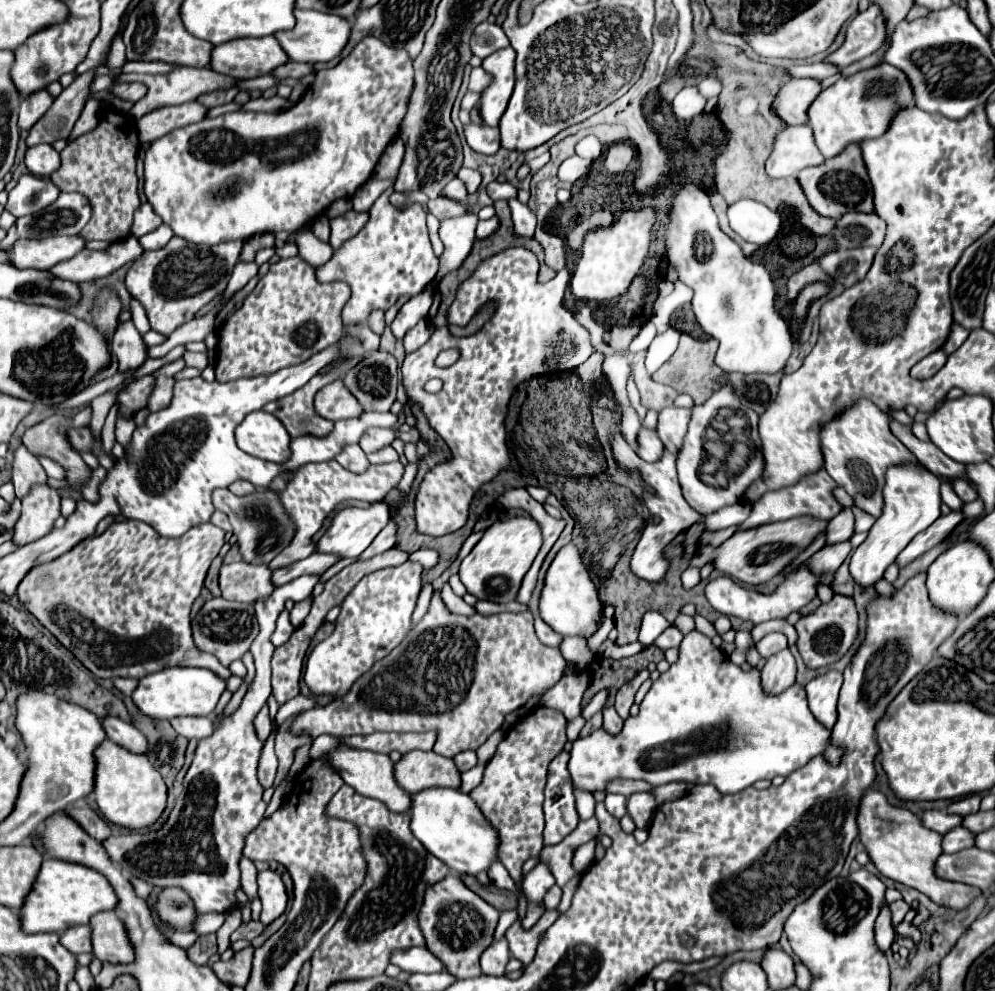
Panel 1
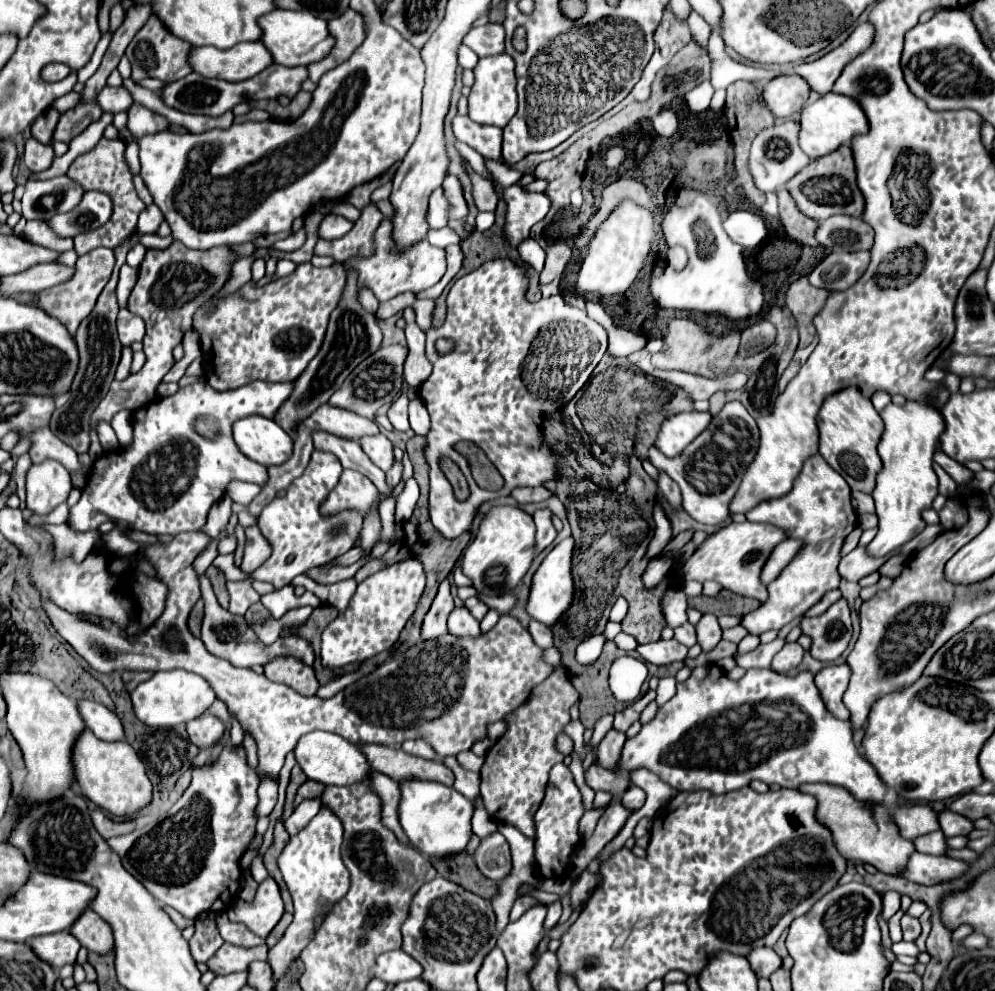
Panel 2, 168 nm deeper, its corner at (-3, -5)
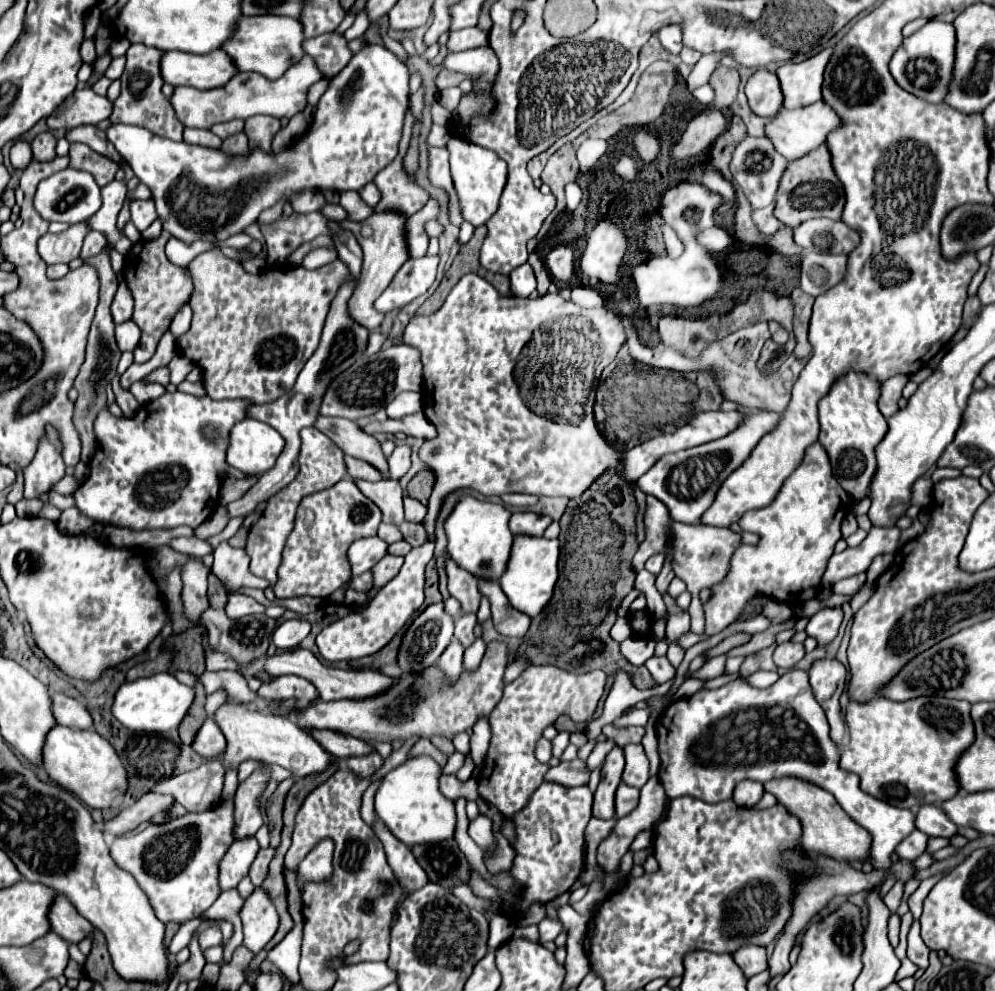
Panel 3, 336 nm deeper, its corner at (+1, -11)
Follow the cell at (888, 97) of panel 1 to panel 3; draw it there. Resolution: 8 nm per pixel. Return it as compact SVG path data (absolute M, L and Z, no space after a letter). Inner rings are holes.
M824 101L812 103L808 107L802 109L782 109L780 115L776 115L768 127L766 127L766 135L772 139L772 143L776 143L776 149L790 161L796 161L804 155L808 155L810 151L818 149L820 145L826 143L826 137L830 131L842 127L842 119L838 117L838 113Z

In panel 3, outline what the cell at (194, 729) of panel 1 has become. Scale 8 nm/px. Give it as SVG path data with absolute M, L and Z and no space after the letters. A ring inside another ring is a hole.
M208 717L204 721L204 725L200 727L200 731L196 733L192 745L190 745L196 753L200 753L202 757L216 757L220 753L224 753L226 747L226 739L220 731L220 727L214 723L212 717Z

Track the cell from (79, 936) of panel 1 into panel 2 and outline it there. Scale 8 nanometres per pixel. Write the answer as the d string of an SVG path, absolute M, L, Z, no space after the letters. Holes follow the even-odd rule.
M68 931L32 937L28 941L28 945L42 961L48 961L48 965L52 965L52 969L60 969L68 963L76 963L76 955L80 949L80 943Z

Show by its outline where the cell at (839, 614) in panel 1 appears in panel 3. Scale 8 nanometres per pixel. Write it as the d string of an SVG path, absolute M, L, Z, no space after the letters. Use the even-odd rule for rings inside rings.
M824 607L808 621L808 637L818 641L818 647L826 647L838 635L842 623L842 607Z

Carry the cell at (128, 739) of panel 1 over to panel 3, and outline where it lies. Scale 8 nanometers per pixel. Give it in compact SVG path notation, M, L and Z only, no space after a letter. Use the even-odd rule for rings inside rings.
M56 693L52 697L52 709L54 709L58 725L70 727L70 729L94 729L92 715L88 713L86 705L78 699Z

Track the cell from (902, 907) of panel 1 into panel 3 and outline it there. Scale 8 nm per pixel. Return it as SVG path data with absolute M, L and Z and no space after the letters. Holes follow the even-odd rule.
M892 913L888 919L888 939L892 947L898 947L898 931L900 931L900 917Z

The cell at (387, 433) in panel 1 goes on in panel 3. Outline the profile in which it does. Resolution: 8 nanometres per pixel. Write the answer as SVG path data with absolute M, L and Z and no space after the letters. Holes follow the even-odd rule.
M346 455L346 467L348 467L348 475L350 477L360 477L360 479L366 479L366 481L384 479L384 475L376 467L372 467L368 461L364 461L364 459L356 459L356 457Z

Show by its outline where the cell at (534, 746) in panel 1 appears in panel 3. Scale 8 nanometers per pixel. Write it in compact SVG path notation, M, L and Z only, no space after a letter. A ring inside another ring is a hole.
M530 665L516 681L512 681L504 689L504 699L488 717L492 741L484 759L484 767L478 775L480 797L486 803L492 803L504 817L514 817L520 813L550 769L550 765L544 765L534 757L534 749L542 737L542 731L548 725L554 725L560 715L570 711L575 712L575 717L571 713L571 719L575 722L590 721L604 693L604 683L604 671L570 673L554 665Z

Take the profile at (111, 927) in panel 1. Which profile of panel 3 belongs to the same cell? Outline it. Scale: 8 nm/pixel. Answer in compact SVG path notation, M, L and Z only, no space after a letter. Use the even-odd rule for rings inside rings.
M60 893L56 895L56 905L52 905L50 923L52 923L52 931L58 933L68 943L80 943L82 939L94 933L92 923L84 919L76 911L76 907L72 907L72 903Z

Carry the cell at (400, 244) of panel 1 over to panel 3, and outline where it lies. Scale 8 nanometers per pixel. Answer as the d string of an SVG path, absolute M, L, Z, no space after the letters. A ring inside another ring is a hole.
M438 255L408 259L408 263L400 267L388 289L384 289L382 295L374 301L374 307L382 313L388 313L394 309L402 309L416 297L424 295L436 279L438 261Z

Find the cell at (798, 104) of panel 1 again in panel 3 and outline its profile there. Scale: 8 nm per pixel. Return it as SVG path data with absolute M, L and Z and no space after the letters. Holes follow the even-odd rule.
M760 69L746 83L746 97L752 111L760 117L774 117L784 103L784 93L776 73Z

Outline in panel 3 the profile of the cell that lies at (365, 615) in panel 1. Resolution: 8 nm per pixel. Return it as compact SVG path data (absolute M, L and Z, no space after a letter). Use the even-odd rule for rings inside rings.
M430 541L412 549L406 555L400 573L392 581L388 581L372 599L368 597L368 591L348 589L344 603L350 607L350 613L318 633L316 645L320 655L330 663L350 661L350 659L374 655L384 645L388 645L392 637L408 623L414 611L424 603L424 569L432 557L434 557L434 543Z

